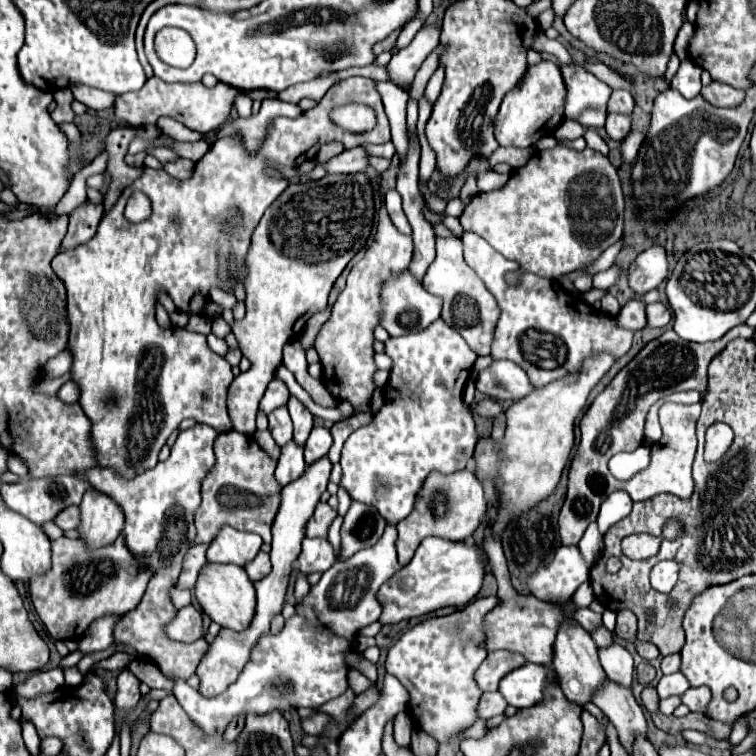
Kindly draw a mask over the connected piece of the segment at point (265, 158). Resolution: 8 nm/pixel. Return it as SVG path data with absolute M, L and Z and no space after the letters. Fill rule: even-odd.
M347 78L339 84L331 86L325 98L311 110L303 112L299 118L277 118L271 126L271 134L265 140L265 148L257 154L257 158L247 158L245 152L239 148L239 142L231 138L217 140L209 152L195 164L195 170L191 178L179 180L169 176L163 170L151 170L145 168L143 176L137 178L129 188L125 188L119 196L119 200L113 204L113 208L103 216L97 234L71 250L59 252L53 258L53 270L55 274L65 282L67 286L67 310L71 318L71 336L69 346L73 354L73 380L81 388L79 404L87 418L91 420L91 436L97 448L97 454L101 458L111 456L111 468L115 468L125 478L133 478L135 474L141 474L157 464L159 450L163 448L169 434L181 424L185 418L193 418L201 424L209 424L217 430L217 434L227 434L233 430L229 414L227 414L227 382L233 382L231 366L217 356L213 350L209 350L205 336L189 332L185 328L169 328L163 330L157 326L155 320L155 306L161 292L165 292L177 306L177 310L189 314L189 316L201 316L205 314L207 304L211 302L209 292L213 286L221 288L223 292L233 292L233 280L219 280L219 254L223 250L231 252L235 250L235 256L243 256L249 250L251 234L255 226L259 224L263 212L271 206L273 200L279 198L279 194L289 186L285 178L271 178L267 176L269 162L297 168L303 160L315 158L319 144L327 144L339 140L347 150L361 146L365 142L371 144L385 144L391 140L389 134L389 122L383 112L381 94L375 88L375 82L369 78ZM347 102L375 102L377 112L377 126L371 132L363 134L351 134L341 130L329 120L329 110ZM133 192L145 192L153 204L153 214L133 224L123 216L123 208ZM113 396L115 402L107 402L107 398Z

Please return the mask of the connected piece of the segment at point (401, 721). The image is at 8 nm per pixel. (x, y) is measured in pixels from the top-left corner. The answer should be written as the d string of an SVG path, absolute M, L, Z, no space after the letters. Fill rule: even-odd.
M399 712L395 716L395 742L401 748L407 748L411 742L411 732L413 732L413 722L409 720L407 712Z

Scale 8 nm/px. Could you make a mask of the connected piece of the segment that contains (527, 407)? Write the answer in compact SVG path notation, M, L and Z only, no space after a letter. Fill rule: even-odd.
M593 354L583 362L581 370L577 370L575 374L567 374L561 380L555 380L545 388L535 390L527 398L513 402L507 408L507 430L499 444L493 444L493 440L489 438L481 438L477 442L477 478L493 480L495 476L501 476L503 480L501 506L493 522L493 530L497 534L503 532L511 518L525 514L535 502L543 500L555 490L565 462L569 458L569 452L573 448L573 424L579 412L585 408L589 392L609 372L613 364L615 358L611 354Z

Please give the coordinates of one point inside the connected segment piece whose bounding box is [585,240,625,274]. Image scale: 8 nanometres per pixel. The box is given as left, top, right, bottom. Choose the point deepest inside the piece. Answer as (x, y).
(608, 257)

